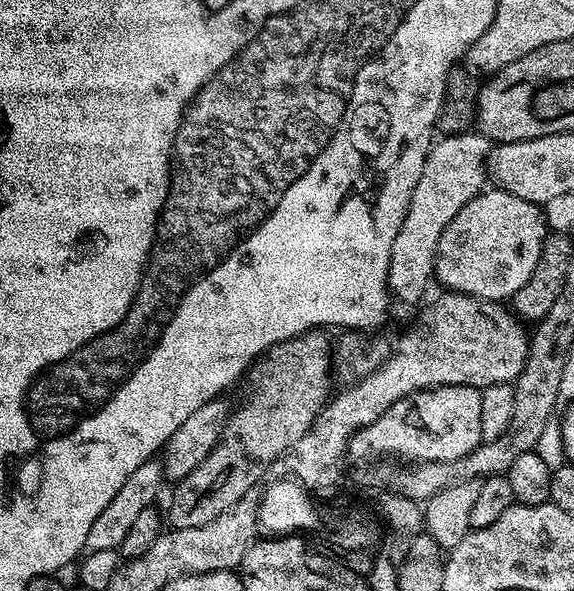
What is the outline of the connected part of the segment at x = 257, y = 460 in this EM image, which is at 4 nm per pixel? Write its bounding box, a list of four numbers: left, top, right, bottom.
[168,327,332,529]

